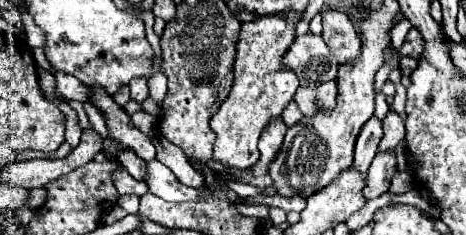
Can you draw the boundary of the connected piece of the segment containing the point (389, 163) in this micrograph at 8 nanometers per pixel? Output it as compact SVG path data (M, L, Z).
M377 153L375 155L375 161L371 163L367 171L367 185L363 187L365 201L381 197L383 193L389 191L389 183L391 183L395 169L397 169L395 153Z

